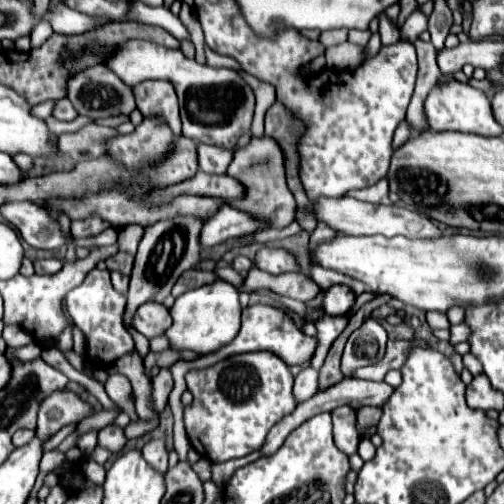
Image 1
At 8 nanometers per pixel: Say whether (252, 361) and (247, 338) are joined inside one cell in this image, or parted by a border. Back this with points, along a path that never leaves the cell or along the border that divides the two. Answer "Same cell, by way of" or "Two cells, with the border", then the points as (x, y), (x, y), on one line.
Two cells, with the border (213, 366), (221, 363), (221, 360), (226, 360), (237, 354), (266, 350), (280, 356), (280, 359), (285, 361), (285, 364), (291, 368)

